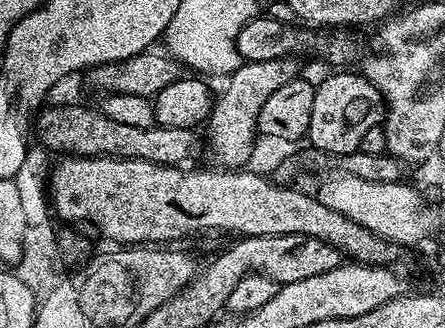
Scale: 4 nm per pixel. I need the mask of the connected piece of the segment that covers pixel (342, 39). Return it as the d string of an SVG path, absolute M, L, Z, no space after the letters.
M258 17L252 19L239 31L237 38L237 52L246 63L258 63L259 61L275 61L305 55L310 51L321 59L330 63L330 68L345 69L357 59L357 43L352 39L352 34L341 29L333 29L326 33L321 29L310 29L305 25L294 25L292 22L284 23L281 19L264 19Z

